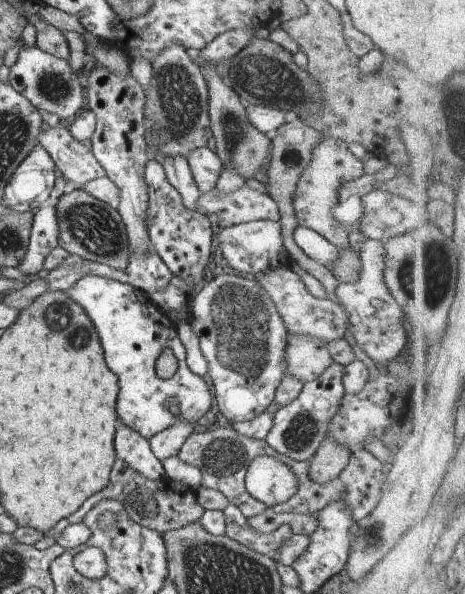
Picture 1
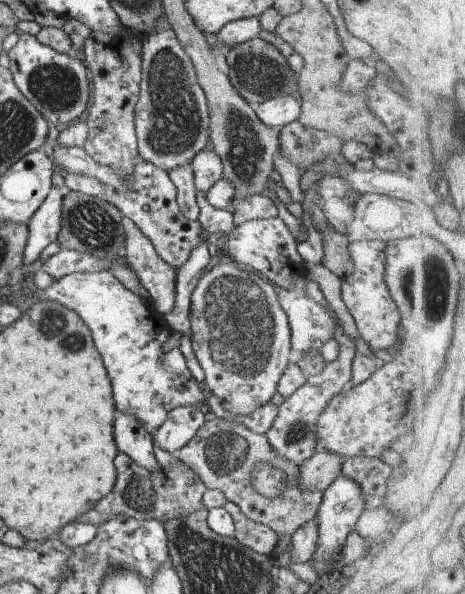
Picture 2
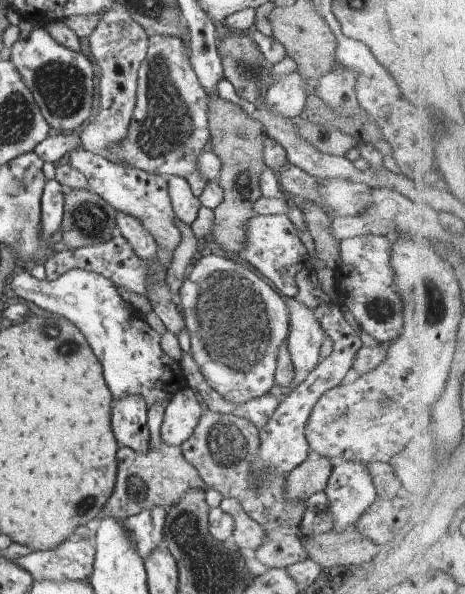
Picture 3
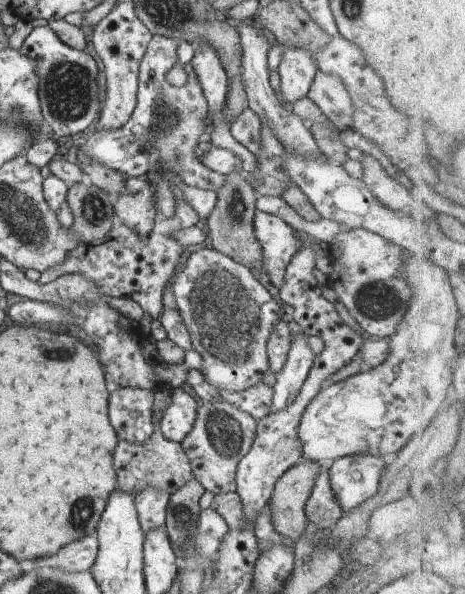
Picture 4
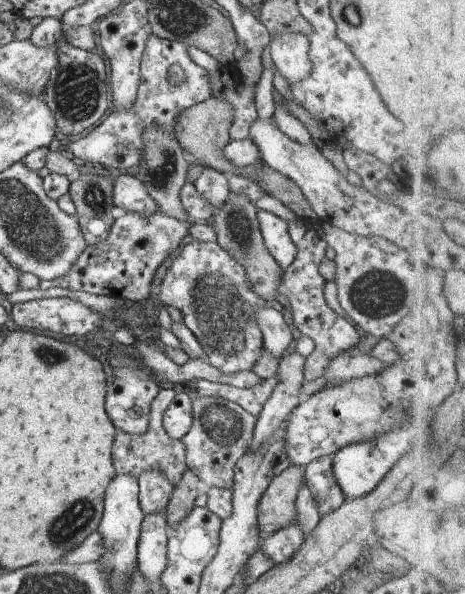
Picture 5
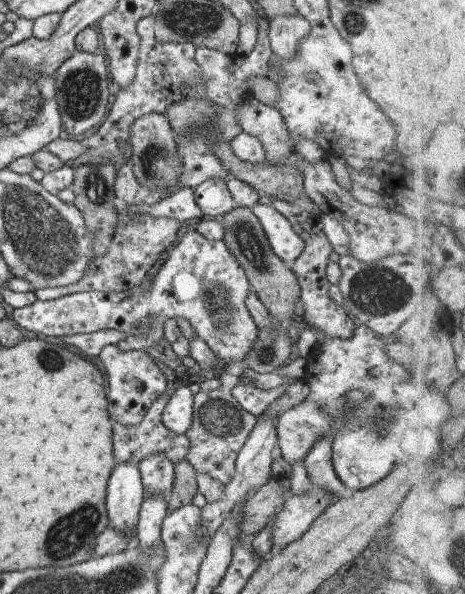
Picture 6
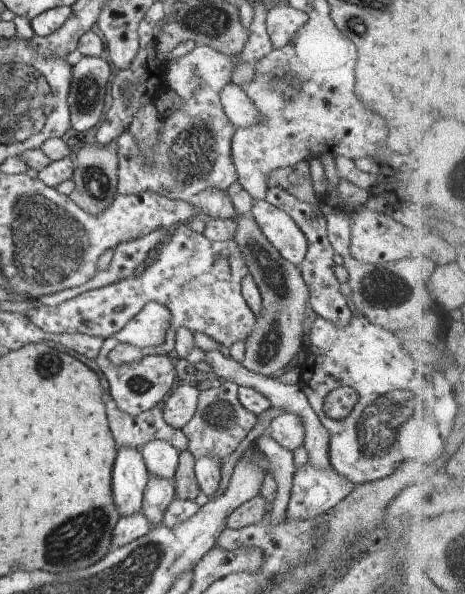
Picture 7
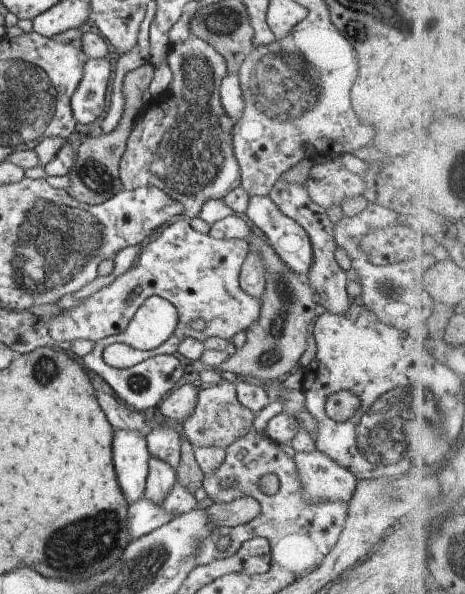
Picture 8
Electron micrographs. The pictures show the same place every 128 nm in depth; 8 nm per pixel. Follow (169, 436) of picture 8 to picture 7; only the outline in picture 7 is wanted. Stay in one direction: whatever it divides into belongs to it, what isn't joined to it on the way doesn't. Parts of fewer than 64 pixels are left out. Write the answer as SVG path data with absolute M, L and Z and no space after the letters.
M154 439L140 450L150 476L173 482L179 453L168 441Z

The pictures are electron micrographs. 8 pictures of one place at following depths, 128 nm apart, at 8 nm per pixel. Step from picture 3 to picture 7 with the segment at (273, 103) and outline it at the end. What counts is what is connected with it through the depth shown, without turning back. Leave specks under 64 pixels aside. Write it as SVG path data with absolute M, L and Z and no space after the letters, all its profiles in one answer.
M276 5L270 7L266 26L274 49L282 49L296 31L308 22L308 15L291 5Z

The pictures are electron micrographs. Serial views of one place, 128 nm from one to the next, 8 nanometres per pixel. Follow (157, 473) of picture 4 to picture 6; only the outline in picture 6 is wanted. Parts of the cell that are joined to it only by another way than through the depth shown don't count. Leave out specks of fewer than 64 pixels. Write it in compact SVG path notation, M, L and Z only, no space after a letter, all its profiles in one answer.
M162 393L148 409L142 422L138 426L126 426L120 423L113 423L113 457L116 464L128 463L138 466L139 462L148 455L154 453L164 453L174 464L186 460L189 449L188 437L172 432L167 426L164 426L162 413L167 405L169 396Z

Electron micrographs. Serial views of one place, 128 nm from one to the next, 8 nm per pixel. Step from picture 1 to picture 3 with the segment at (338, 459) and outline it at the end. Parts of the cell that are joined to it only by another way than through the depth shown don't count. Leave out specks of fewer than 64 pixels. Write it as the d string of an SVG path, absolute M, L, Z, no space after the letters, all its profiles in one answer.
M311 452L310 456L302 462L300 466L297 466L294 470L291 470L286 476L287 481L284 486L284 490L287 497L290 500L306 502L310 496L319 493L326 488L333 468L334 467L330 464L329 458Z

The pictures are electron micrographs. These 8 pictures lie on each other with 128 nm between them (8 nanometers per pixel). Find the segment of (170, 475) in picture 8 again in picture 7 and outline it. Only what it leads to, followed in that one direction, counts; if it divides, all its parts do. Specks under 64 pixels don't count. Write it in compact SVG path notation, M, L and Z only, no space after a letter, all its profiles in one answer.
M150 476L144 489L141 510L152 528L163 524L166 509L175 498L175 486L172 482Z

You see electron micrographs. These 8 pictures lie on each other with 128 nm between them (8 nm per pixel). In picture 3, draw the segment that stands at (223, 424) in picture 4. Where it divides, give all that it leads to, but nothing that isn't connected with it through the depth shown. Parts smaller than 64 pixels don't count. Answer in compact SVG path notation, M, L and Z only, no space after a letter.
M206 410L202 413L192 436L181 444L184 458L199 472L207 489L216 489L223 497L236 499L246 514L253 518L267 532L267 542L258 547L256 558L268 569L287 568L309 558L297 528L305 513L305 502L290 500L282 487L282 475L264 475L262 484L255 488L251 477L251 462L257 455L261 438L259 429L252 422L236 415L215 413Z

